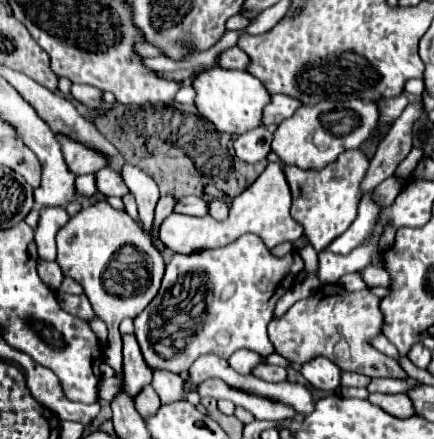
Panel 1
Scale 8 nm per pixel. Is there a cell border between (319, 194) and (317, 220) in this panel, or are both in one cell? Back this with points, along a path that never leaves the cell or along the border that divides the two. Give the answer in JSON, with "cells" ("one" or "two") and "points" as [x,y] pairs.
{"cells":"one","points":[[321,207]]}

